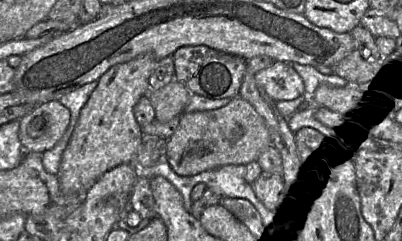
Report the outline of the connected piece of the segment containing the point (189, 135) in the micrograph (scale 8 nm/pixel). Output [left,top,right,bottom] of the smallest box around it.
[165,96,270,177]

